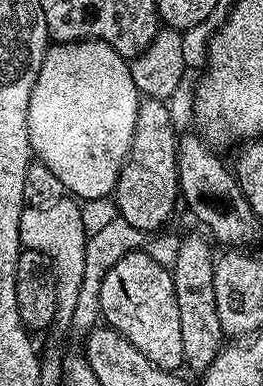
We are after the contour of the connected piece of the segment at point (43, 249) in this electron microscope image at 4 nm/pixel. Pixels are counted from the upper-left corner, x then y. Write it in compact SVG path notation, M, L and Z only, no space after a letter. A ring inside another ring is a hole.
M73 197L61 198L56 204L27 206L20 216L20 240L23 247L44 255L54 270L56 284L56 316L54 326L64 332L70 330L72 312L84 273L85 244L88 235L102 231L112 220L119 218L118 205L113 197L88 198L79 205ZM78 206L82 206L82 210Z

